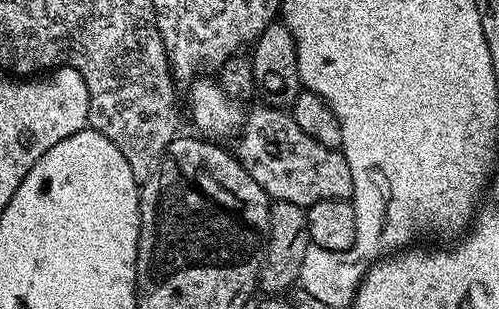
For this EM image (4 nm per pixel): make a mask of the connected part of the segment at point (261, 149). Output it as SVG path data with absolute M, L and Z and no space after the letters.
M259 104L248 114L248 119L243 119L242 129L239 131L238 137L235 139L236 147L234 153L238 161L244 165L246 172L250 172L250 176L254 176L254 180L258 180L258 184L268 193L269 199L278 202L293 202L302 207L310 207L318 204L322 200L348 200L351 199L352 189L354 188L354 176L350 176L350 164L346 164L343 153L340 150L331 150L326 148L326 144L318 144L318 140L313 140L310 136L306 136L306 132L302 132L302 128L298 128L298 124L292 118L291 113L287 109L277 108L267 104Z

